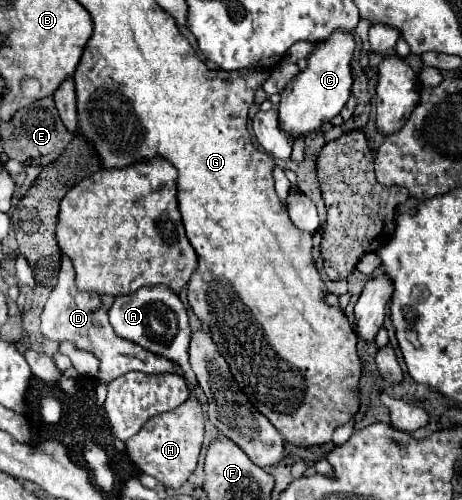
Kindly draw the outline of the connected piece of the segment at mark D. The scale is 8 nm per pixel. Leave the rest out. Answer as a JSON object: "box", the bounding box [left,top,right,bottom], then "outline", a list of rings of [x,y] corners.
{"box":[40,257,174,385],"outline":[[[62,257],[62,267],[58,275],[58,283],[52,289],[44,311],[42,311],[42,323],[40,323],[40,333],[46,339],[52,339],[56,343],[70,341],[74,347],[80,347],[82,351],[90,351],[98,357],[100,361],[100,376],[97,376],[98,383],[108,385],[108,381],[116,379],[118,375],[124,375],[128,371],[142,371],[142,373],[166,373],[174,371],[172,363],[164,359],[162,355],[152,355],[150,351],[134,345],[132,341],[126,341],[118,335],[114,335],[110,323],[108,323],[108,313],[102,307],[102,301],[94,293],[84,293],[78,291],[74,285],[74,269],[68,257]]]}

